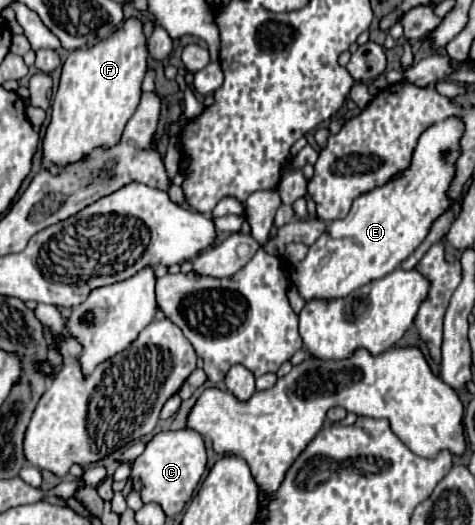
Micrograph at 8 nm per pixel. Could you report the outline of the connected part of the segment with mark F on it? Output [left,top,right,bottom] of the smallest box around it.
[43,19,147,169]

